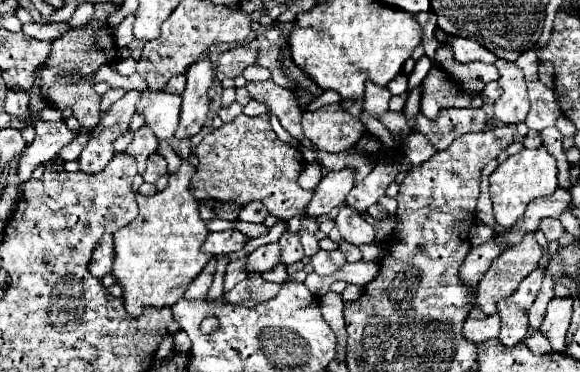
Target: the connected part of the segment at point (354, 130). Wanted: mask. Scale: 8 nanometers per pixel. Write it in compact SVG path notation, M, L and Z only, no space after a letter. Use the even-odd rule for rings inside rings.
M330 104L316 112L304 112L302 128L310 142L330 154L350 149L364 134L368 134L364 124L344 112L340 104Z

